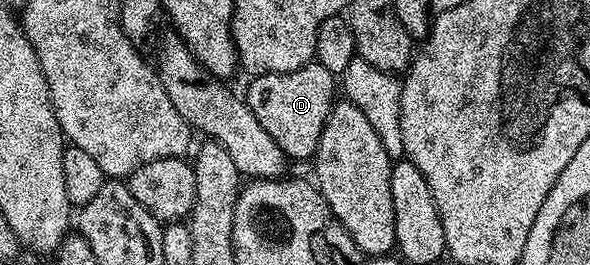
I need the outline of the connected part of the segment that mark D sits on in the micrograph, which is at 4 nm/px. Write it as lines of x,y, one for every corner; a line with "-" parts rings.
311,62
300,70
255,76
249,82
250,89
244,92
244,99
252,114
256,114
256,122
268,130
272,142
276,142
291,161
309,161
318,148
324,122
336,103
335,73
324,70
324,66
317,62

